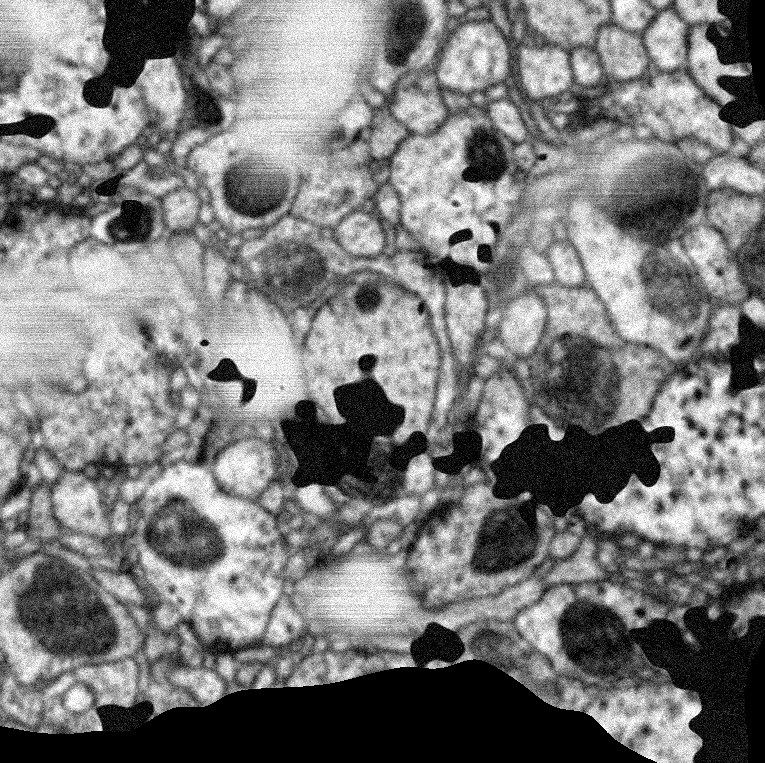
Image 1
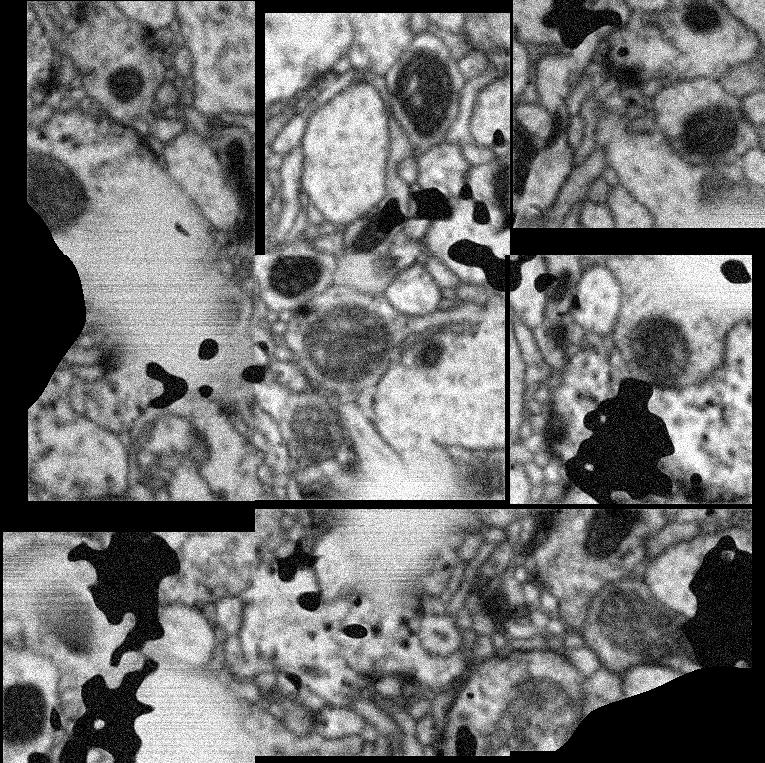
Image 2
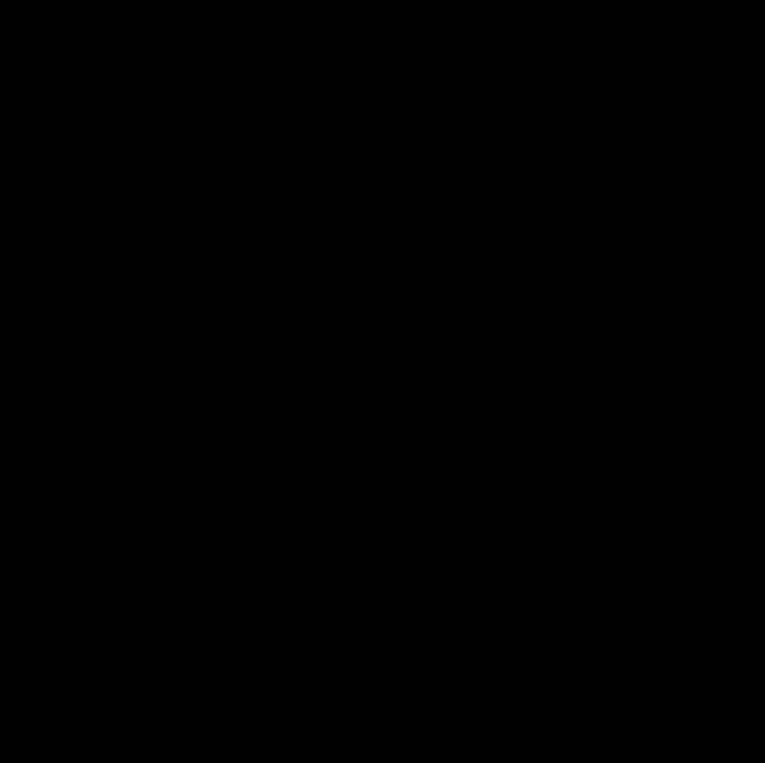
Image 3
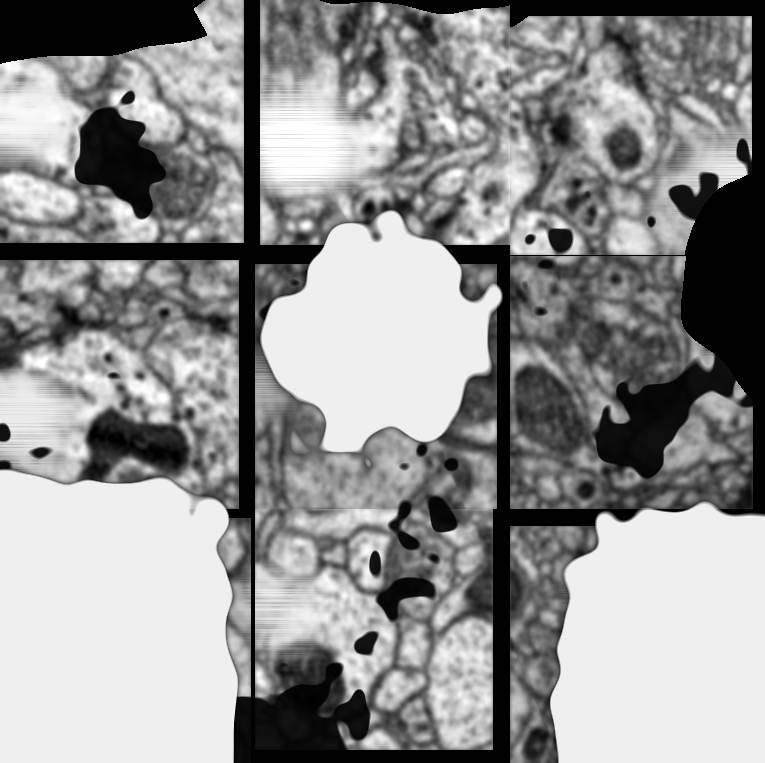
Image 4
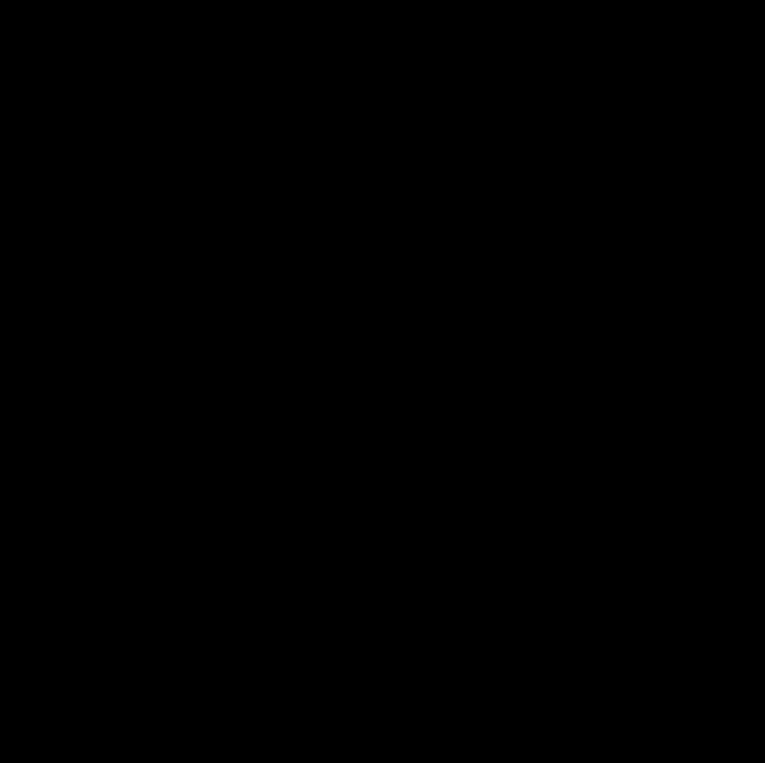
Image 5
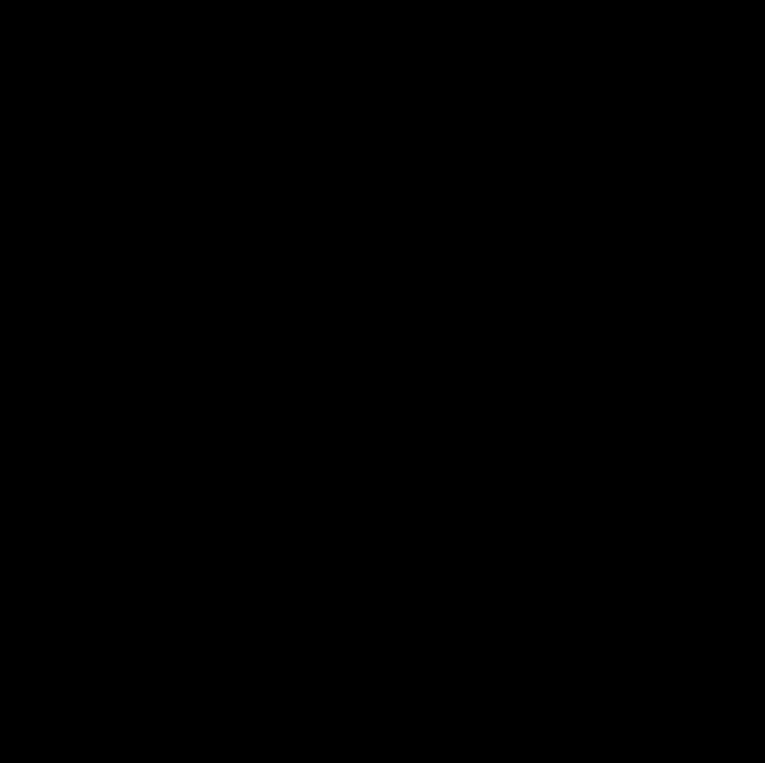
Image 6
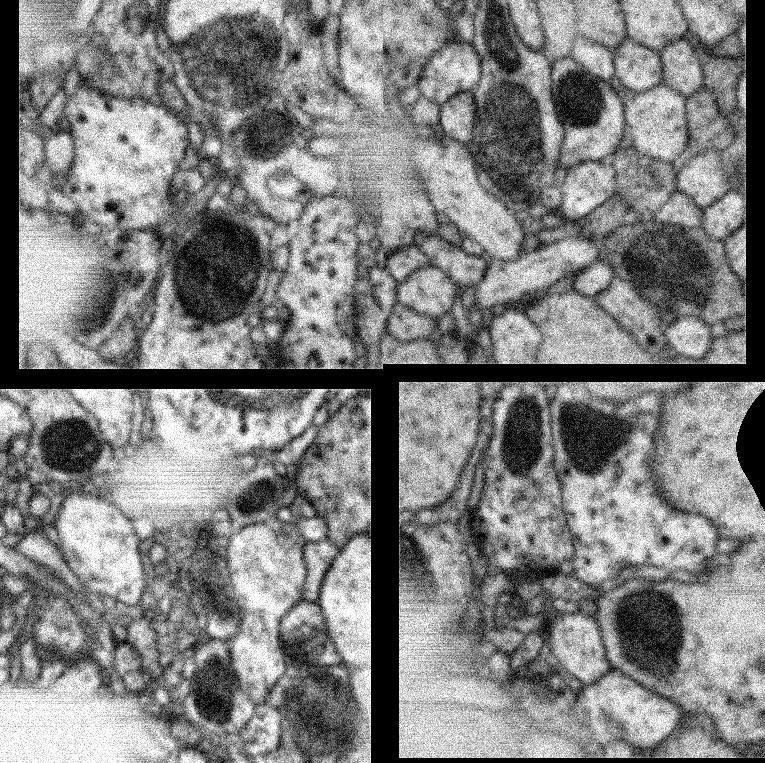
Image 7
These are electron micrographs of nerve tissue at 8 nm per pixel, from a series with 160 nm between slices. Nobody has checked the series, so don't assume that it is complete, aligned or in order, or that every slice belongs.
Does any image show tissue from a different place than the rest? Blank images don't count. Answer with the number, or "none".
none

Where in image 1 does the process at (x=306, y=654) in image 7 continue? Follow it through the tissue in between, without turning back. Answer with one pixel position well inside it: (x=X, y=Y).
(x=387, y=132)

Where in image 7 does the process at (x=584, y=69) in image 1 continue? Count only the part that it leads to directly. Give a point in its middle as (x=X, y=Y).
(x=517, y=141)

